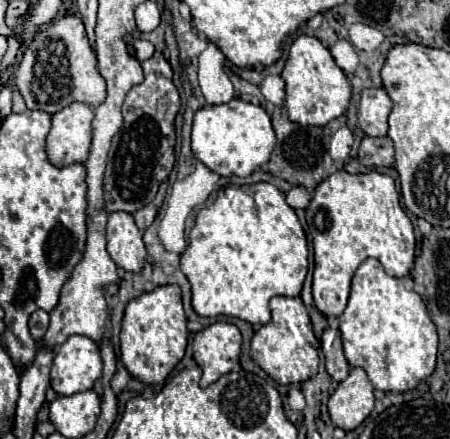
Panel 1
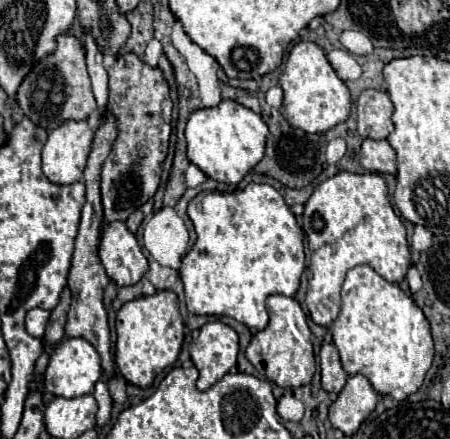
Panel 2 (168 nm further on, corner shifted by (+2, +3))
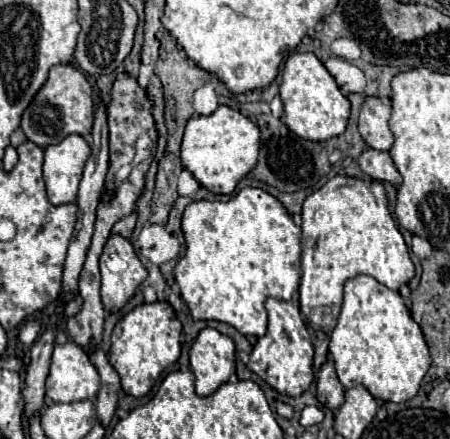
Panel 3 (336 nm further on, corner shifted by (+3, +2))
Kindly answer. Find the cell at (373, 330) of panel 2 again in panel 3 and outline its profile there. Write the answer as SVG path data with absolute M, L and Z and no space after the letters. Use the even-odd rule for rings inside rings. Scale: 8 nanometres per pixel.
M371 275L347 279L341 315L331 333L329 353L345 389L361 383L373 397L393 403L413 399L431 365L423 331L413 321L403 297Z

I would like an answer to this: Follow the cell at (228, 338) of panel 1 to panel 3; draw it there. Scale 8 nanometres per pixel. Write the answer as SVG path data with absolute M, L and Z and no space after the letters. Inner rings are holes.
M205 327L197 335L197 339L195 339L193 347L191 347L189 357L191 357L191 371L195 373L195 387L197 387L197 393L201 397L211 395L235 371L235 343L233 343L231 337L219 333L213 327Z

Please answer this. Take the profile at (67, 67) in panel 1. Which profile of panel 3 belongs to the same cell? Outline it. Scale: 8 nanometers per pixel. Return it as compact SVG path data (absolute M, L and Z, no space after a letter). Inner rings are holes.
M73 63L55 65L49 71L45 85L39 89L39 93L25 109L21 117L21 129L25 131L29 141L37 143L39 147L47 147L57 143L53 139L65 137L63 133L87 135L91 133L91 127L93 127L93 91L85 73L81 73L81 69L77 69L77 65Z

